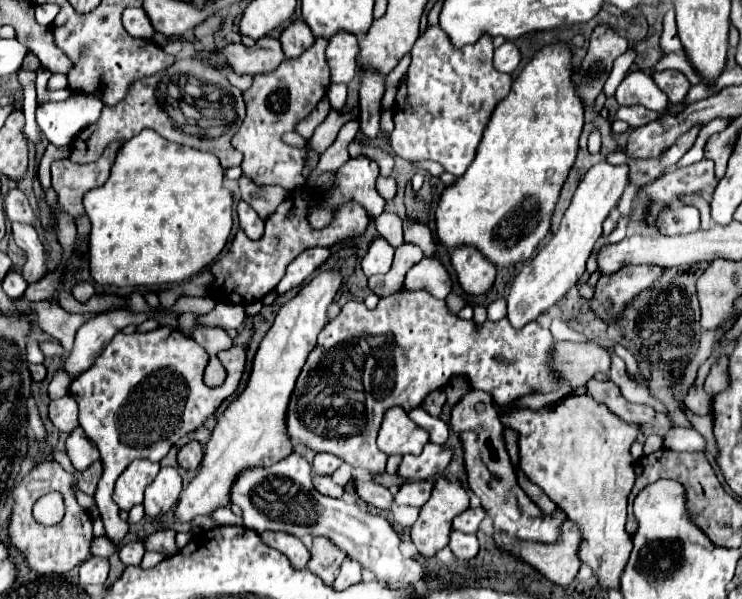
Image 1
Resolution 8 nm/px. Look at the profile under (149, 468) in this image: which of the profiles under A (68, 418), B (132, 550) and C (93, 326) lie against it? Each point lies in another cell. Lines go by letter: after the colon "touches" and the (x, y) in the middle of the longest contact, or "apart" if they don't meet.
A: apart
B: apart
C: apart

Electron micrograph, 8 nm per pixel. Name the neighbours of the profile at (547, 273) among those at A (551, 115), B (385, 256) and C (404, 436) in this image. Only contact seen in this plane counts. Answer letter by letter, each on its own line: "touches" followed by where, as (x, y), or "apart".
A: touches (537, 249)
B: apart
C: apart

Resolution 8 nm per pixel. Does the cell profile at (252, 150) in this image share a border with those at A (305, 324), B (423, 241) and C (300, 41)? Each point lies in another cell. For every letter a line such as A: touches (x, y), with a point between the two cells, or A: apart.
A: apart
B: apart
C: touches (303, 51)

